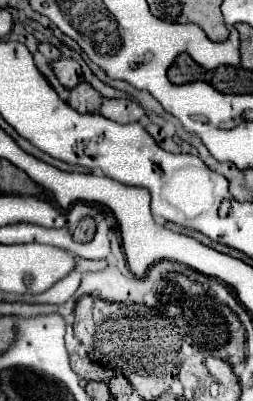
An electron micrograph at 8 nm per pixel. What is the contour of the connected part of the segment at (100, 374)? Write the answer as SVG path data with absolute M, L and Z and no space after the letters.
M76 355L76 359L70 359L72 369L82 377L82 379L94 379L94 381L108 381L114 377L114 371L108 367L100 367L98 363L90 361L86 363L86 357Z

